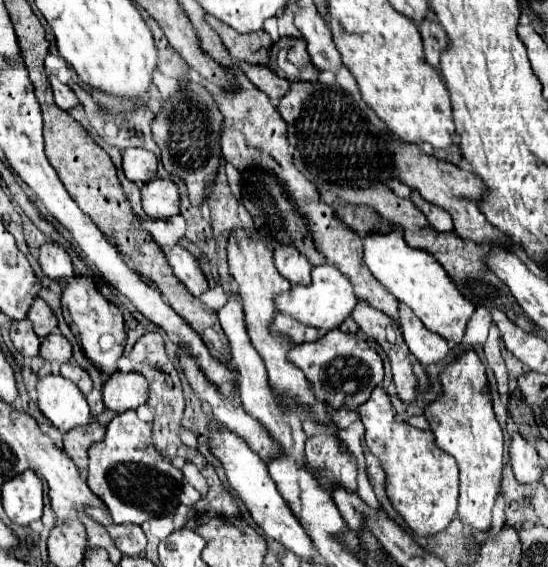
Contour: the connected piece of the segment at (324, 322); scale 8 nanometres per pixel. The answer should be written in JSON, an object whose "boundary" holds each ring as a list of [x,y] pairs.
{"boundary":[[[330,264],[316,266],[312,270],[312,282],[308,286],[300,286],[300,284],[292,286],[288,292],[278,294],[274,300],[276,300],[278,312],[288,314],[288,316],[296,318],[302,324],[314,326],[320,332],[328,332],[328,330],[336,328],[344,318],[348,318],[352,314],[352,310],[358,302],[350,280],[342,272],[332,268]]]}

